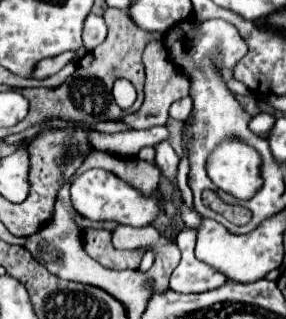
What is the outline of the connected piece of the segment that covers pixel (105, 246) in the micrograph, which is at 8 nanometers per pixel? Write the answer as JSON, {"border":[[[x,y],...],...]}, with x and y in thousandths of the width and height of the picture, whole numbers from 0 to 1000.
{"border":[[[308,718],[294,737],[294,781],[350,831],[378,843],[483,843],[483,824],[503,799],[503,781],[476,787],[413,787],[392,774],[385,724]]]}

